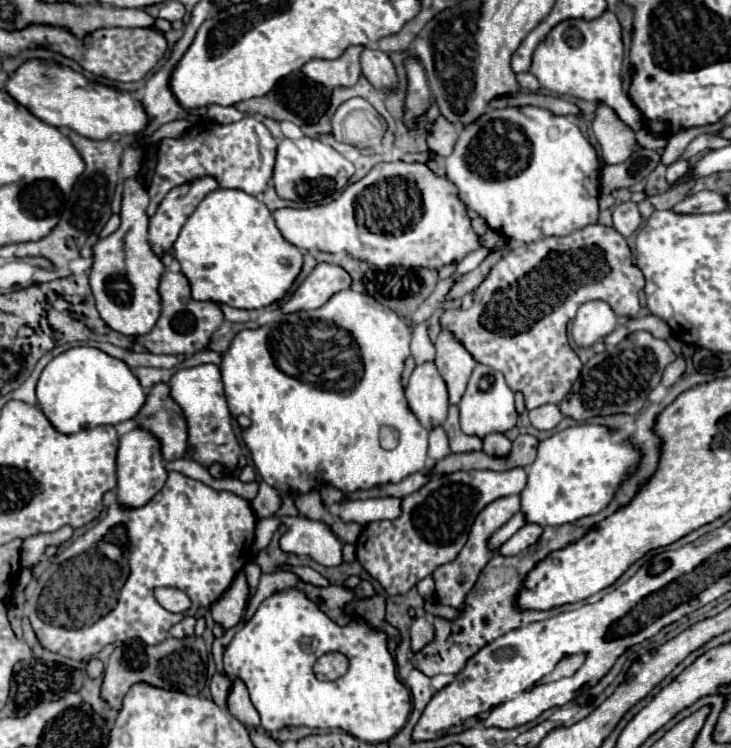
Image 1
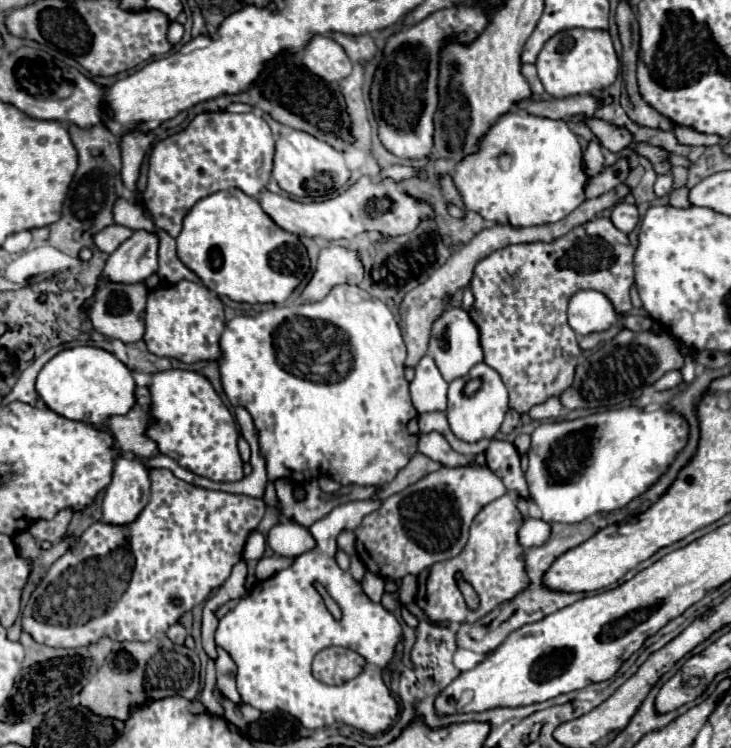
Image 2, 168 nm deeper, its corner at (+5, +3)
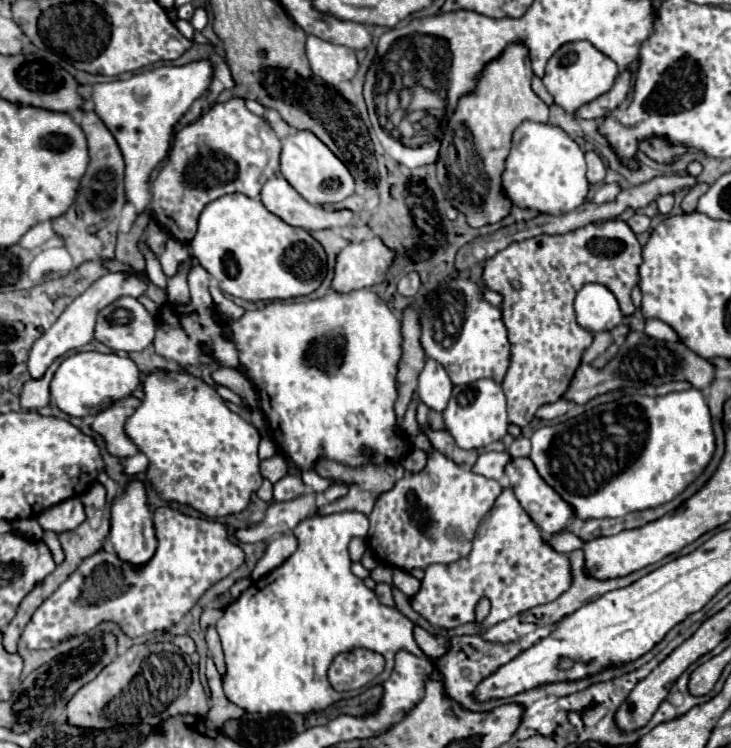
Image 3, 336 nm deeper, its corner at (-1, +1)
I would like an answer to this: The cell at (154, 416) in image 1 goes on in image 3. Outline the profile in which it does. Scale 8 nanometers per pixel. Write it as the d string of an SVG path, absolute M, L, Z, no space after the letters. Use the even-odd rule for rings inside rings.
M134 396L116 400L110 408L98 412L92 420L92 430L100 434L106 442L106 448L112 456L118 458L128 458L138 454L138 448L132 444L132 440L124 432L124 422L126 418L140 406L140 400Z

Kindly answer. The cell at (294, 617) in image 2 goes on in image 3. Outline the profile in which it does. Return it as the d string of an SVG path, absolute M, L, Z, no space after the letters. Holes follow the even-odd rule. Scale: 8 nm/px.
M342 512L342 514L330 514L330 516L308 516L304 518L304 522L300 522L294 530L294 536L298 540L298 548L296 552L284 560L282 566L278 566L274 572L270 572L266 576L266 582L264 578L258 580L258 582L252 582L248 590L244 590L226 610L224 610L224 616L216 622L216 630L220 634L220 642L222 642L222 650L224 650L224 658L226 658L226 676L222 678L222 684L224 684L224 692L226 692L226 698L230 702L234 702L236 706L244 708L246 712L260 712L260 714L270 714L270 712L296 712L296 714L306 714L306 712L316 712L316 710L324 710L328 708L330 704L346 698L346 696L356 696L358 692L362 690L356 690L356 692L336 692L330 682L328 682L328 666L332 664L334 656L340 654L340 652L348 652L348 650L354 650L354 648L368 648L368 650L374 650L378 654L382 654L386 658L386 668L384 672L376 678L376 684L382 682L382 678L388 678L392 668L394 668L394 656L398 650L406 650L406 652L412 652L416 656L422 656L422 650L416 646L414 638L412 638L412 630L414 630L414 624L402 614L398 612L396 608L390 608L390 606L384 606L378 602L376 594L366 588L366 584L356 578L350 570L350 556L348 556L348 542L354 538L354 536L366 536L368 534L368 518L360 512ZM254 642L254 644L252 644ZM258 646L258 648L256 648ZM258 650L258 652L256 652ZM262 672L268 672L266 678L262 678Z

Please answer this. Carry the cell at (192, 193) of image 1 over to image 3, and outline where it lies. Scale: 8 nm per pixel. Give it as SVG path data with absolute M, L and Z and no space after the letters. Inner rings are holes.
M116 272L116 274L106 274L102 276L100 280L96 280L84 294L80 294L62 314L60 318L34 342L32 350L30 350L30 356L28 356L28 372L34 380L40 380L48 366L60 358L62 354L70 352L70 350L76 350L84 344L88 344L92 338L94 338L94 324L96 324L96 314L106 308L108 304L116 302L118 298L122 296L132 296L132 298L138 298L146 292L146 282L142 278L138 278L138 274L122 274L122 272Z

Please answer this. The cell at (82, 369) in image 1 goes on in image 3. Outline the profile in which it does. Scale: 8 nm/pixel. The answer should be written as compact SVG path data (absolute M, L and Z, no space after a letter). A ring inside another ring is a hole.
M78 352L68 356L56 370L50 392L56 406L70 416L94 416L100 410L112 406L112 402L130 396L140 384L140 370L128 356L118 356L114 352Z

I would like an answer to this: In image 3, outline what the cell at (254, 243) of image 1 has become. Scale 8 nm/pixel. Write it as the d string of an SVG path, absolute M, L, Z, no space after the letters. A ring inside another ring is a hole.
M226 194L202 210L190 250L218 280L222 292L250 302L306 296L326 278L328 258L322 244L304 228L286 224L268 212L260 200L244 194Z

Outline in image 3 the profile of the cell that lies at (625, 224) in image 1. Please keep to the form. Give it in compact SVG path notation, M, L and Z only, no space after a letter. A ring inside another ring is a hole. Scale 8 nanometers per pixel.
M634 214L630 220L628 220L628 226L634 230L634 234L642 234L650 228L650 218L644 216L644 214Z

